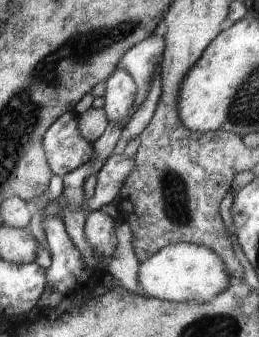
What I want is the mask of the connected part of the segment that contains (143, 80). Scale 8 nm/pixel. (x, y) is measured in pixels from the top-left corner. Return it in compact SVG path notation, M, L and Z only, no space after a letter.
M160 23L146 40L135 44L116 65L117 70L127 71L137 84L136 100L130 115L143 103L150 79L162 60L165 32L165 24Z

